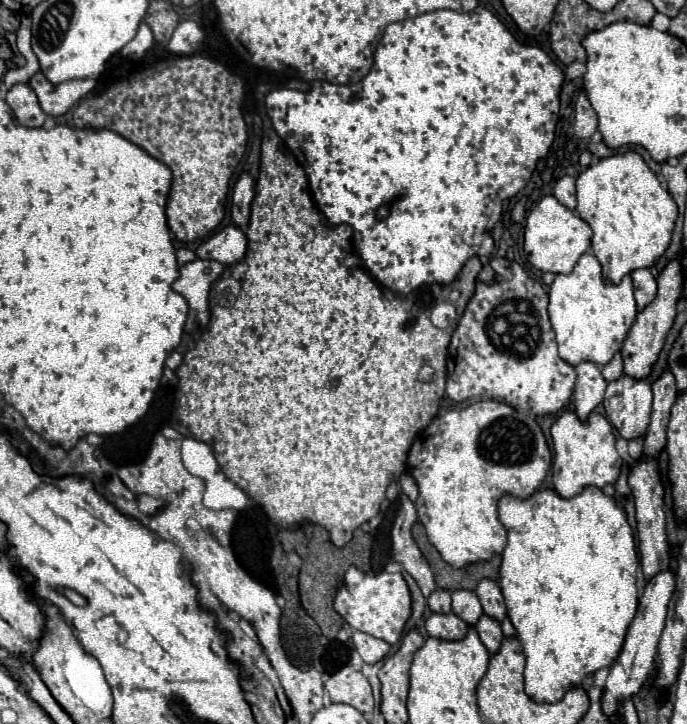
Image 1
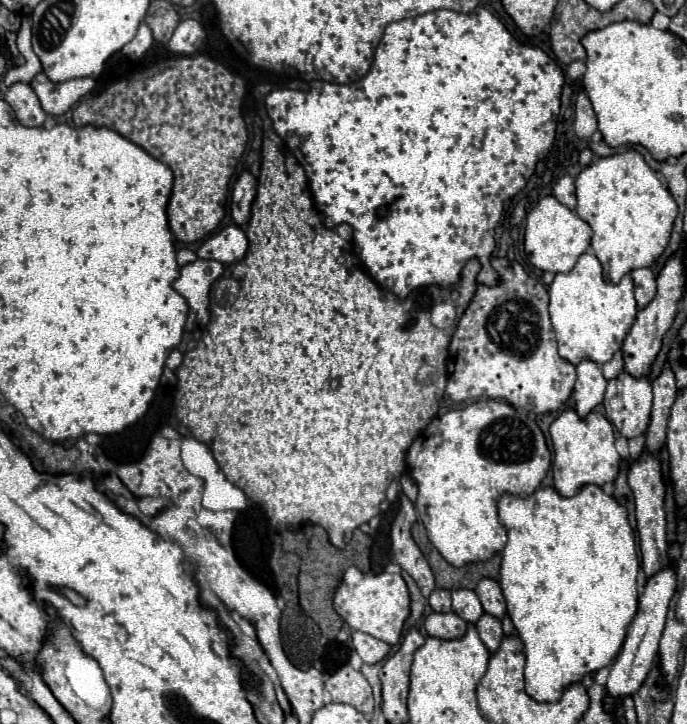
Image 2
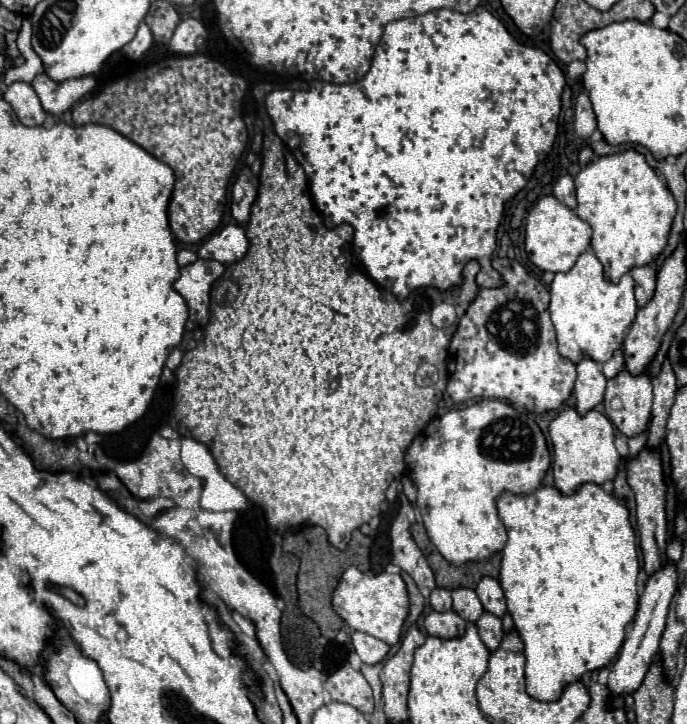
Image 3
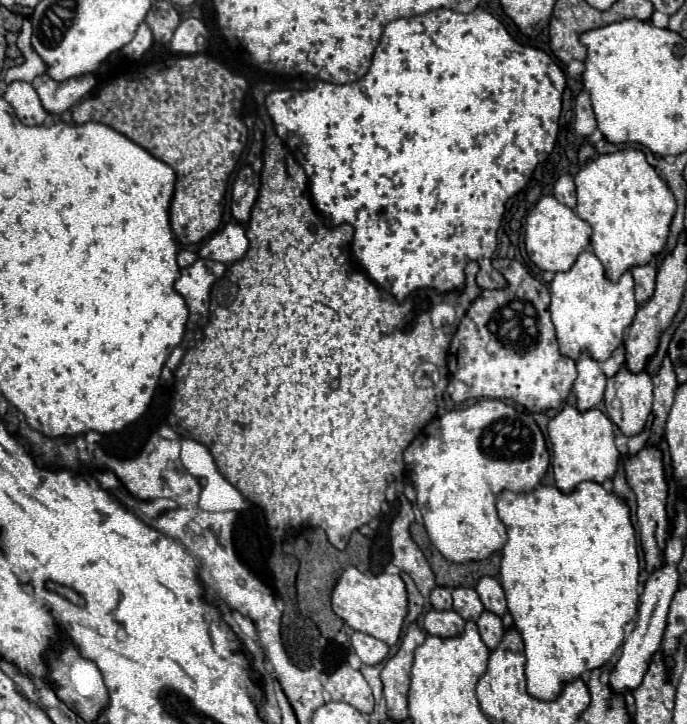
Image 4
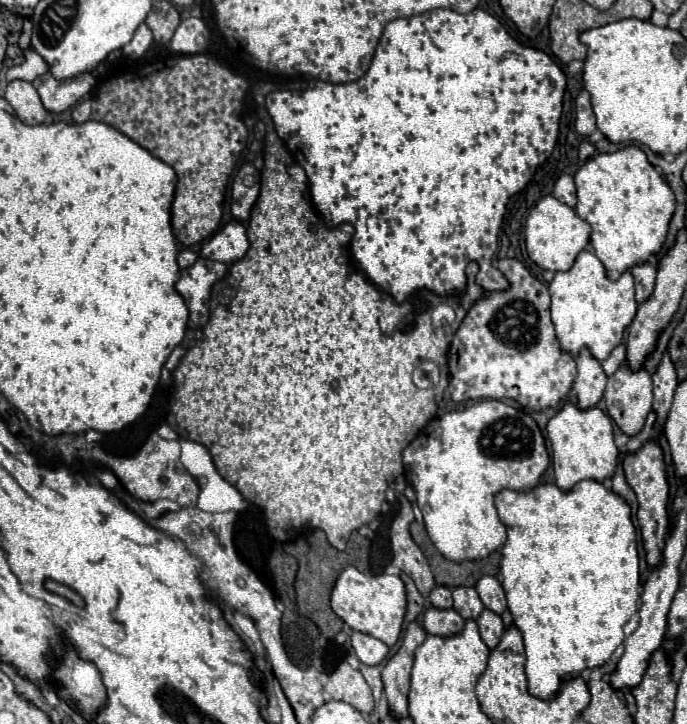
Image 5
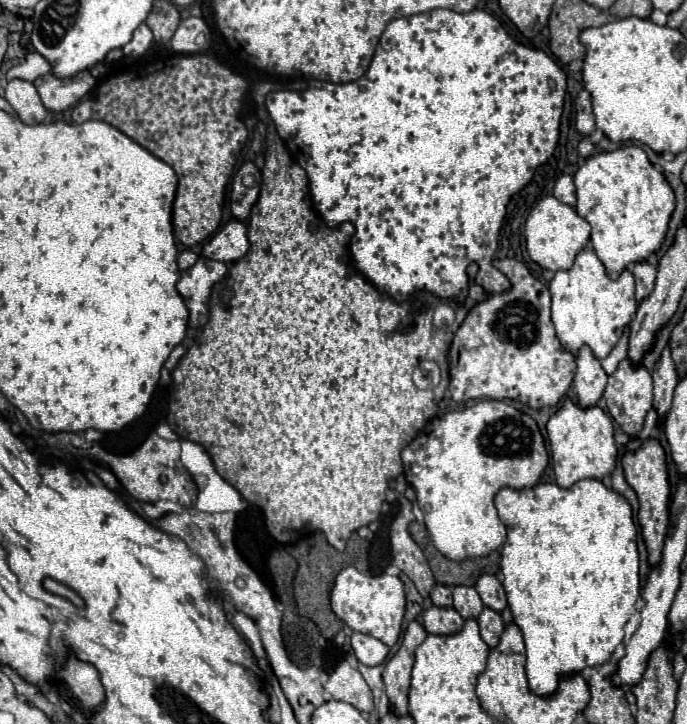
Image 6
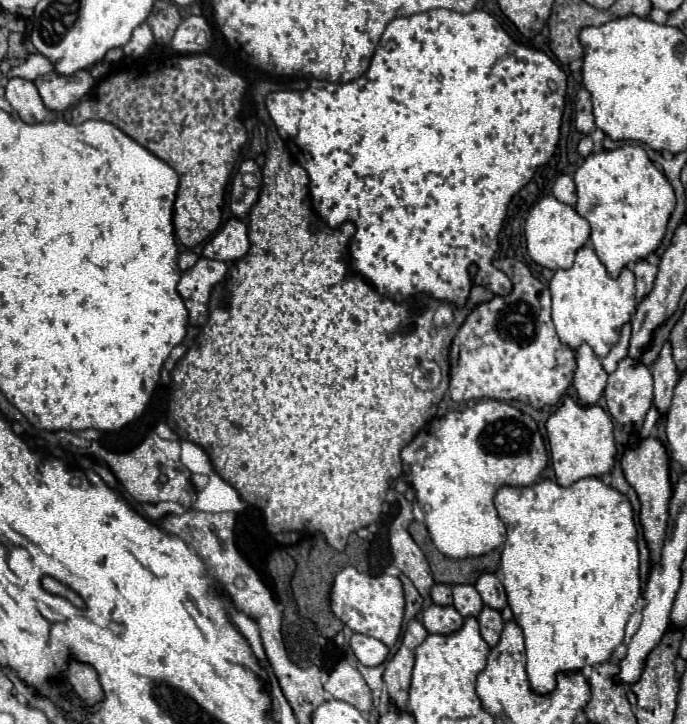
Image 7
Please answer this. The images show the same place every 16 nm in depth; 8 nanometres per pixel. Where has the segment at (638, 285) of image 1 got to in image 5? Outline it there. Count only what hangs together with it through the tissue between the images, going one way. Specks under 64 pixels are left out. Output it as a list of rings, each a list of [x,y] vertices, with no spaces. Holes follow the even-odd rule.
[[[644,262],[644,264],[636,264],[632,270],[634,280],[636,280],[636,300],[644,302],[652,290],[654,290],[654,280],[656,280],[656,266]]]

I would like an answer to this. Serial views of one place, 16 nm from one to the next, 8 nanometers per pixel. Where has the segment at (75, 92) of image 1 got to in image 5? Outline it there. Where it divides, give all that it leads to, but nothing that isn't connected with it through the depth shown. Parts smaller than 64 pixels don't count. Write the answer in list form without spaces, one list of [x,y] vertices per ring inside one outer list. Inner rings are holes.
[[[82,72],[66,80],[56,80],[52,74],[44,74],[38,76],[32,84],[38,90],[46,110],[64,112],[96,86],[96,78],[90,72]]]

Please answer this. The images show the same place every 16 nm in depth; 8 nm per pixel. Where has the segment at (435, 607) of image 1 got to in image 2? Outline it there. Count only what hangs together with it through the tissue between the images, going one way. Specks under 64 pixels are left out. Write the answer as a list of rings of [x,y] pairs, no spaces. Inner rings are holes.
[[[434,590],[430,594],[430,606],[434,612],[448,612],[452,608],[452,598],[450,598],[450,592],[448,590]]]

